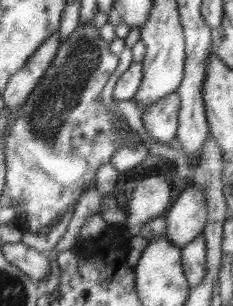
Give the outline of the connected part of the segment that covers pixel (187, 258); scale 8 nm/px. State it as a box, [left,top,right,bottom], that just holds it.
[181,234,208,289]

